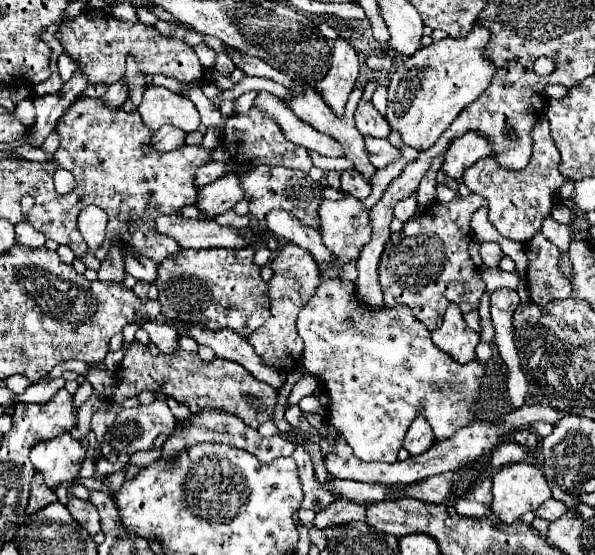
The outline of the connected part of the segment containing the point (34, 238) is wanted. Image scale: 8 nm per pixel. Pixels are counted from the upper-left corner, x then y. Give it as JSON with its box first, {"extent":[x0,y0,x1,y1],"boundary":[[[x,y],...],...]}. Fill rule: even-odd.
{"extent":[16,222,46,248],"boundary":[[[20,222],[20,224],[16,224],[16,240],[18,242],[22,242],[24,246],[28,246],[28,248],[38,248],[38,246],[44,246],[44,242],[46,242],[46,238],[44,238],[44,234],[42,232],[38,232],[30,222]]]}

